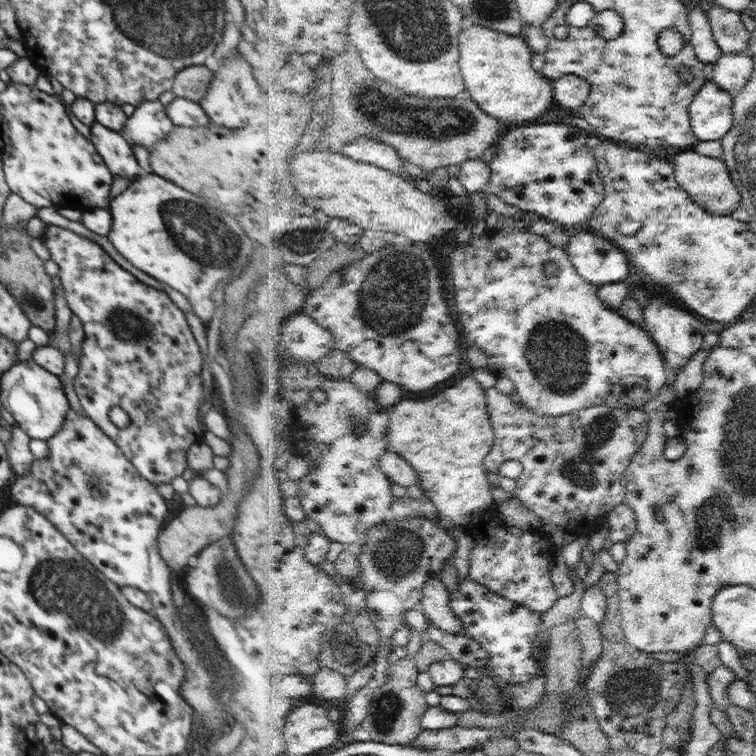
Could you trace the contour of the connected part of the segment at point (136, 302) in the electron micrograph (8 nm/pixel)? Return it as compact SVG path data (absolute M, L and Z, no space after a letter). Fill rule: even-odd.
M48 225L46 234L42 236L44 243L48 246L48 250L52 256L52 260L58 264L60 282L62 282L62 288L64 288L64 296L66 296L66 302L71 308L71 311L78 316L78 320L82 322L84 330L84 340L81 344L80 360L78 374L74 377L74 390L78 395L80 404L86 413L86 417L90 418L103 432L106 434L115 444L120 448L123 456L128 459L136 471L150 483L154 485L168 484L174 478L181 477L184 471L188 468L188 462L186 462L186 452L192 444L200 444L203 442L204 434L207 431L204 424L198 421L198 407L204 401L210 402L210 396L213 394L212 389L205 390L202 380L202 354L200 347L198 346L190 326L184 316L184 312L176 306L165 291L156 290L156 288L150 288L149 285L143 284L140 280L136 280L132 274L128 274L124 268L120 267L102 249L102 246L91 241L87 237L74 233L68 228L63 228L57 225ZM112 407L120 407L128 413L130 424L127 428L117 428L109 420L108 411Z

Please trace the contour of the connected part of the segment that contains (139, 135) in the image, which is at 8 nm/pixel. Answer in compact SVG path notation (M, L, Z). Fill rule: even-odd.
M159 100L142 101L135 108L121 134L130 144L138 143L152 152L152 142L164 138L174 124L166 116L166 107Z

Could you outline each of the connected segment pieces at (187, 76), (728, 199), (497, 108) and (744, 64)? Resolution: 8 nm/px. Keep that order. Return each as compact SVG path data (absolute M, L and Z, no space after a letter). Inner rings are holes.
M204 65L188 66L174 77L171 90L176 97L200 102L212 81L213 71Z
M684 151L672 158L676 167L676 174L680 183L691 193L692 199L703 204L709 213L714 215L732 215L742 204L742 194L732 180L727 161L722 158L704 156L700 152Z
M474 24L470 30L462 32L462 68L468 80L468 90L488 114L500 120L528 122L542 114L548 114L548 108L556 102L554 80L536 70L532 66L532 58L534 52L521 34L513 35L481 24Z
M723 53L714 63L713 81L734 97L755 75L755 60L751 54Z

